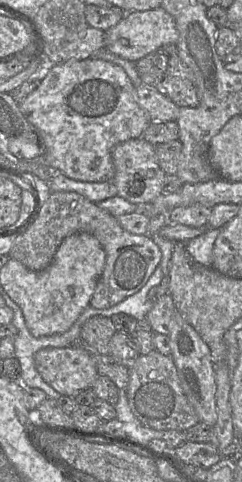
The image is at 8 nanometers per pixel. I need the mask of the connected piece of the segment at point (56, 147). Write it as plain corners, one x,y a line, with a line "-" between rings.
44,58
43,62
45,76
40,85
17,103
43,140
45,165
76,181
111,182
114,176
112,149
122,142
142,137
150,124
148,114
137,103
135,87
126,72
109,61
87,58
49,65

